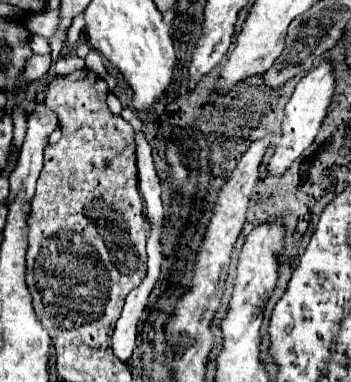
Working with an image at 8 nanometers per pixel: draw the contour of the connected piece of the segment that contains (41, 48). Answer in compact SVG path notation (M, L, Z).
M33 35L31 37L31 49L39 55L49 55L51 53L51 45L49 45L49 39L47 37L39 37L39 35Z

